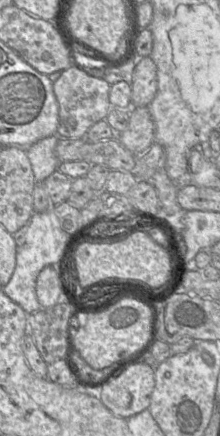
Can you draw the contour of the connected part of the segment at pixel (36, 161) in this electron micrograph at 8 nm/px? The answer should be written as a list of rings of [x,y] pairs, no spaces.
[[[57,135],[49,136],[26,149],[36,183],[43,182],[58,170],[56,145],[59,139]]]

